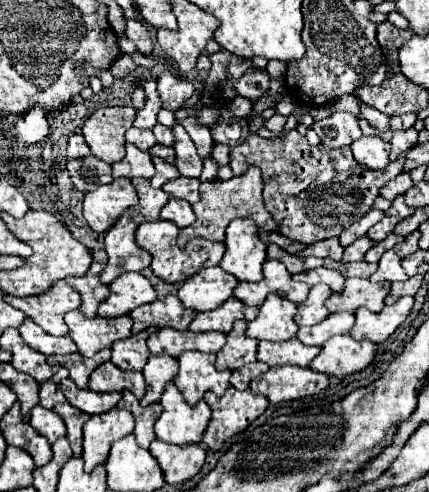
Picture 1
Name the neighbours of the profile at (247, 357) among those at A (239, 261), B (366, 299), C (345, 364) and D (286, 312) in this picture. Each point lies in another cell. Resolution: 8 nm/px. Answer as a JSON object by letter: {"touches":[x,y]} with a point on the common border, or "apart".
{"A":"apart","B":"apart","C":"apart","D":{"touches":[249,336]}}

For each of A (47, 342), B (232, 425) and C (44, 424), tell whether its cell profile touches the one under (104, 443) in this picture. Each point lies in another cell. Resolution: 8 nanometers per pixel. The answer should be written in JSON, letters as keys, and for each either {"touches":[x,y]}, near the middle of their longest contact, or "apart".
{"A":"apart","B":"apart","C":"apart"}

